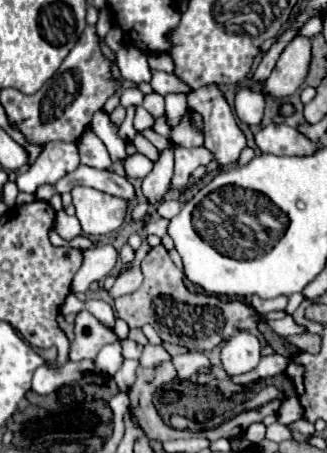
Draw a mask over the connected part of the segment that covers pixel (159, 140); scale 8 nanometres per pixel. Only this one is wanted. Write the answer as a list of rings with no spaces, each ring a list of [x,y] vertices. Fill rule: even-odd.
[[[151,128],[143,130],[143,136],[145,136],[145,138],[147,138],[159,152],[163,152],[163,150],[167,150],[167,148],[175,148],[167,138],[163,138],[163,136],[159,136],[159,134],[153,134]]]

